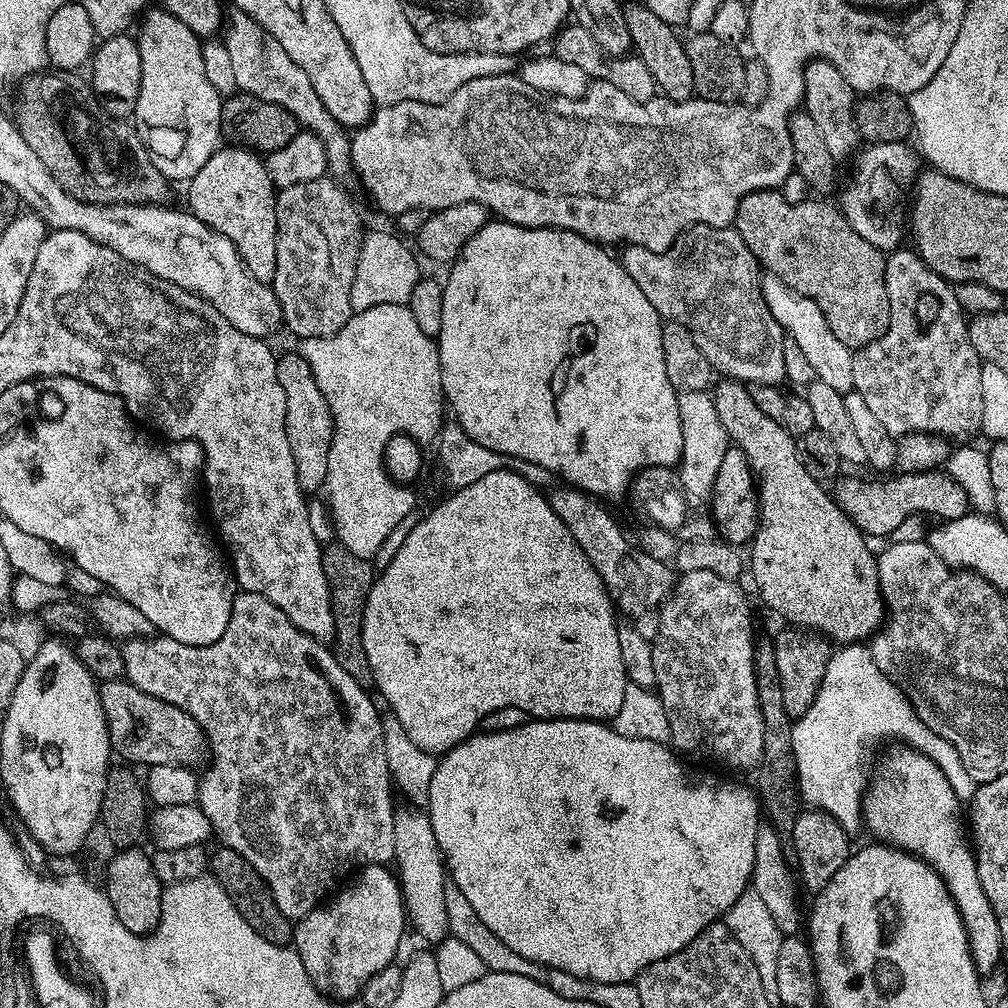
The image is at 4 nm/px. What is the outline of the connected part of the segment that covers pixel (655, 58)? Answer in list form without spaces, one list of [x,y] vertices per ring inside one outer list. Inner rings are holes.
[[[642,2],[623,5],[626,18],[626,30],[630,30],[632,47],[635,55],[642,62],[646,62],[646,70],[654,74],[657,89],[670,100],[693,99],[696,87],[694,86],[694,70],[690,70],[690,58],[685,41],[673,25],[662,22],[654,10],[650,10]]]

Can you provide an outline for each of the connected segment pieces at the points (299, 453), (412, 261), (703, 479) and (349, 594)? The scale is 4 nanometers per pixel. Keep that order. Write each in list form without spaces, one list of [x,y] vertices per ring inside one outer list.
[[[292,350],[276,361],[276,377],[286,394],[286,438],[290,442],[290,454],[294,454],[294,471],[298,474],[298,486],[306,494],[320,492],[326,482],[326,462],[330,458],[332,441],[332,415],[330,406],[314,382],[310,364],[299,351]]]
[[[365,231],[361,235],[358,266],[354,270],[354,286],[350,286],[353,313],[391,303],[407,305],[410,294],[414,294],[414,286],[418,286],[422,278],[421,261],[413,249],[412,252],[392,232]]]
[[[707,391],[681,392],[677,395],[676,401],[678,422],[682,422],[682,454],[678,465],[679,486],[692,500],[696,499],[693,501],[704,502],[711,497],[714,490],[714,478],[718,478],[722,457],[730,446],[730,437],[726,434],[726,426],[722,426],[718,418],[716,401]]]
[[[333,546],[323,549],[322,570],[326,574],[326,582],[330,586],[332,595],[332,613],[336,623],[336,635],[334,637],[334,651],[336,661],[362,686],[368,690],[373,687],[370,662],[366,662],[366,650],[362,650],[362,622],[366,610],[366,598],[372,589],[374,579],[374,566],[372,560],[358,558],[358,554],[350,554],[350,550]]]

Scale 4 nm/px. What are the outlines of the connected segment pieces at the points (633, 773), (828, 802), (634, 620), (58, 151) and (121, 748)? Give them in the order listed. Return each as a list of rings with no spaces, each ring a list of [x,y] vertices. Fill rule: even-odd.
[[[529,719],[527,724],[518,726],[514,730],[502,730],[501,732],[485,732],[473,734],[467,740],[463,740],[458,746],[454,746],[448,752],[443,753],[436,761],[434,778],[430,778],[430,798],[426,805],[426,811],[430,818],[430,826],[434,826],[434,838],[438,838],[440,852],[444,856],[447,875],[451,883],[466,894],[466,899],[470,906],[474,906],[478,918],[482,918],[482,926],[488,927],[497,938],[502,938],[514,954],[522,954],[522,958],[530,958],[530,962],[538,962],[543,968],[554,970],[566,970],[566,974],[574,974],[578,978],[586,978],[594,982],[622,982],[630,984],[635,981],[640,972],[646,966],[654,962],[662,962],[662,958],[670,958],[670,954],[678,954],[702,930],[706,930],[714,923],[717,923],[742,898],[742,894],[749,891],[752,883],[752,871],[754,870],[754,838],[758,838],[758,830],[762,827],[762,809],[757,793],[751,787],[744,784],[735,784],[732,780],[724,780],[721,784],[715,784],[712,780],[699,780],[696,776],[691,776],[686,769],[680,765],[681,757],[677,755],[671,747],[659,744],[653,740],[643,740],[642,738],[626,738],[616,732],[615,727],[604,722],[594,720],[538,720]]]
[[[860,642],[845,644],[836,651],[829,655],[826,674],[810,710],[792,725],[796,783],[800,785],[801,801],[809,809],[830,814],[845,832],[861,831],[864,789],[870,783],[869,764],[883,740],[903,742],[929,756],[946,774],[946,782],[950,782],[956,797],[961,802],[971,801],[978,786],[966,766],[962,766],[958,750],[918,718],[903,687],[878,670],[871,651]]]
[[[560,486],[556,493],[551,493],[550,499],[558,518],[566,522],[578,546],[582,546],[582,554],[590,558],[590,566],[598,570],[617,613],[632,624],[634,630],[642,634],[642,638],[652,641],[658,634],[660,608],[672,593],[673,569],[668,569],[658,557],[628,544],[627,534],[620,529],[619,522],[600,505],[603,503],[599,499],[570,486]]]
[[[48,70],[20,81],[20,101],[16,104],[16,112],[14,111],[14,123],[22,138],[26,138],[26,146],[30,146],[30,150],[34,150],[38,158],[42,158],[42,166],[50,170],[58,186],[62,186],[66,194],[82,202],[167,205],[170,181],[162,175],[158,166],[152,164],[135,127],[127,119],[113,119],[109,116],[93,92],[91,83],[87,79],[79,80],[78,77],[76,74],[57,74]]]
[[[127,678],[105,680],[99,689],[112,751],[119,759],[120,756],[124,759],[121,761],[132,766],[144,764],[148,768],[182,766],[195,769],[196,764],[205,763],[208,739],[190,714],[170,702],[162,702],[162,698],[154,698],[138,690],[138,686],[131,684]]]

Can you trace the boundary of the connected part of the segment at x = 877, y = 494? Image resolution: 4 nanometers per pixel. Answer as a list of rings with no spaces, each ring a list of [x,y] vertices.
[[[940,470],[905,472],[896,474],[893,480],[884,480],[888,478],[863,480],[860,476],[848,476],[845,480],[842,479],[835,481],[835,484],[837,483],[836,492],[834,488],[836,505],[868,538],[873,538],[872,536],[891,537],[892,531],[905,518],[913,514],[923,514],[925,517],[940,516],[936,518],[941,521],[951,520],[954,515],[954,509],[952,509],[954,485],[950,477]]]

